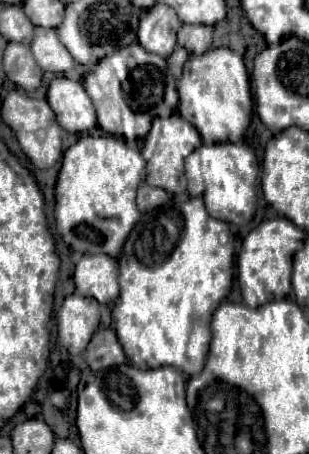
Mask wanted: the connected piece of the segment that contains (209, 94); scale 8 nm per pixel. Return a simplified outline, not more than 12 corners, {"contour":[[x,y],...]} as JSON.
{"contour":[[231,48],[189,56],[179,114],[205,144],[241,142],[253,96]]}

